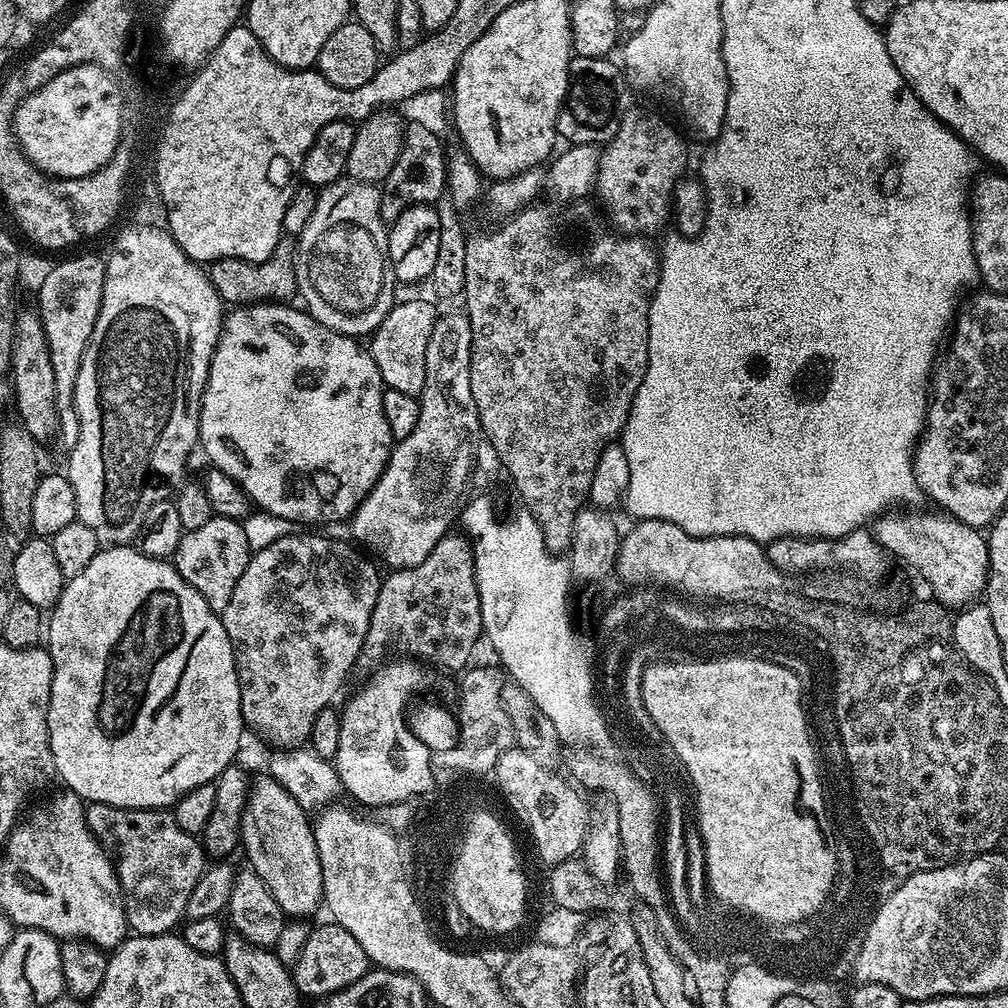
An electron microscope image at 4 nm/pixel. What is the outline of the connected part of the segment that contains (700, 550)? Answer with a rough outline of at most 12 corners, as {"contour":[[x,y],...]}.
{"contour":[[665,520],[623,533],[616,576],[722,596],[780,586],[759,540]]}

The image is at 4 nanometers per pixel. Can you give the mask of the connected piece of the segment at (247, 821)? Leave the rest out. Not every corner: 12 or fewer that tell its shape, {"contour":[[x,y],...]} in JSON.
{"contour":[[251,781],[242,852],[288,918],[324,899],[309,813]]}

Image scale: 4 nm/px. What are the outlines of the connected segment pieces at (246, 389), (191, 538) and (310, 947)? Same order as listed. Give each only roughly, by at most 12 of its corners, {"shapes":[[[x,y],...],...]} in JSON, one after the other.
{"shapes":[[[227,313],[199,447],[261,512],[347,521],[394,441],[359,339]],[[213,514],[174,567],[223,614],[249,555],[243,523]],[[338,923],[311,929],[291,965],[301,997],[342,990],[370,971]]]}

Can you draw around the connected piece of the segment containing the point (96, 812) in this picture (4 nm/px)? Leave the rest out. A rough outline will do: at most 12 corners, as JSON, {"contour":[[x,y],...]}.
{"contour":[[89,803],[129,929],[171,933],[206,853],[171,811]]}

